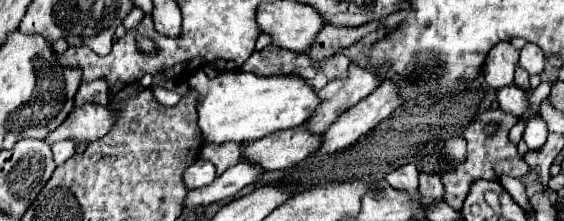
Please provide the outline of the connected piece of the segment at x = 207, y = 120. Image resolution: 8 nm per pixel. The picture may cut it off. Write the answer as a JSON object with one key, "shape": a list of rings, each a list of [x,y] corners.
{"shape":[[[196,70],[188,78],[188,86],[192,90],[196,90],[196,94],[198,94],[198,106],[196,106],[198,108],[198,128],[200,128],[200,134],[204,138],[204,144],[254,142],[254,140],[264,138],[272,132],[302,126],[312,116],[316,106],[320,104],[314,88],[308,82],[304,82],[302,78],[296,78],[296,74],[262,78],[256,74],[242,72],[242,70],[232,70],[232,72],[220,72],[216,78],[206,78],[204,70]]]}

